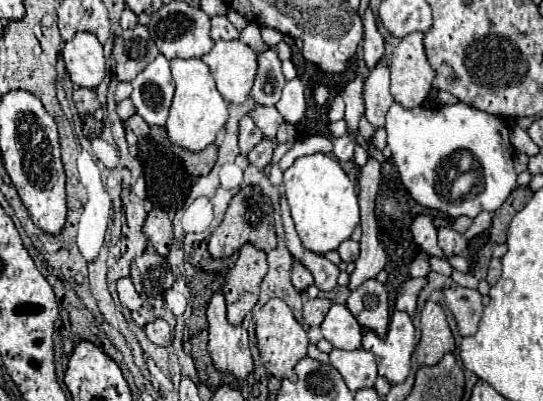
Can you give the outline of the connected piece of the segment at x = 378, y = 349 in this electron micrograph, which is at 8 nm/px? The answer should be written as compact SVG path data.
M395 310L391 316L391 322L389 322L387 334L381 338L375 332L365 332L363 334L363 348L375 354L379 376L385 376L391 384L403 382L411 370L411 354L415 350L415 326L411 322L411 316Z

